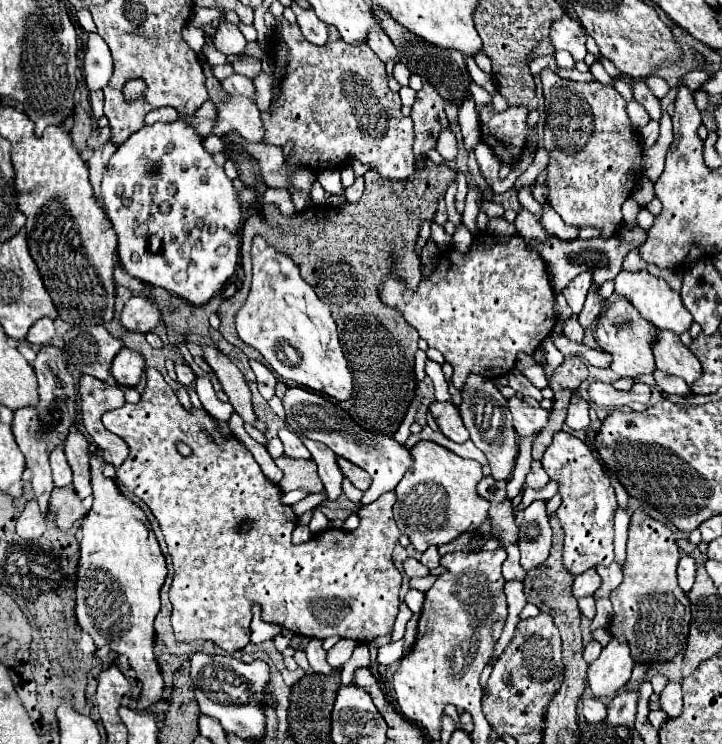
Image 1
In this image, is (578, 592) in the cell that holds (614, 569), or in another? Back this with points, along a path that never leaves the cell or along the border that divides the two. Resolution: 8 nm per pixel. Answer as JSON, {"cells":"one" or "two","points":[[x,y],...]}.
{"cells":"two","points":[[594,595],[597,593],[597,590],[602,586],[602,578],[601,576],[599,576],[599,573],[597,572],[597,570],[595,570],[595,568]]}

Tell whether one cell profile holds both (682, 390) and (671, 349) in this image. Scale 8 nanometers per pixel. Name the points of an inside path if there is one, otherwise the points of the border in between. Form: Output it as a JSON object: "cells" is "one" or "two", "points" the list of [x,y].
{"cells":"two","points":[[656,369],[660,370],[661,372],[664,372],[665,374],[670,374],[671,376],[678,376],[679,378],[682,378],[690,387]]}

